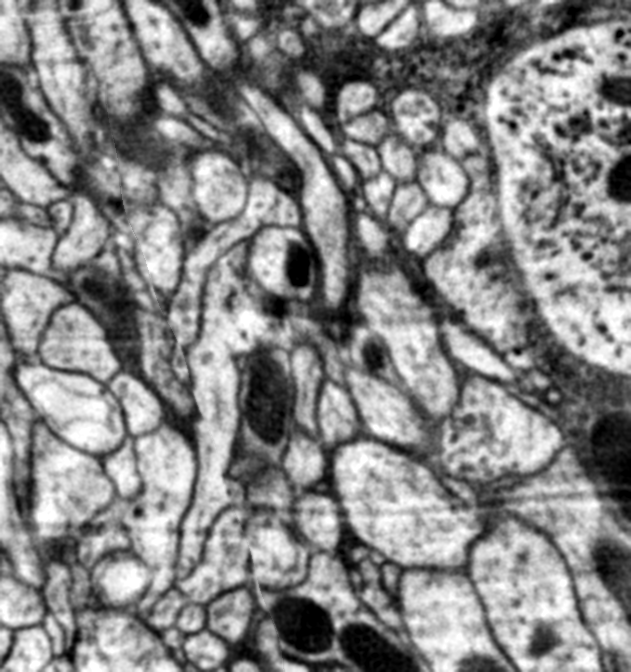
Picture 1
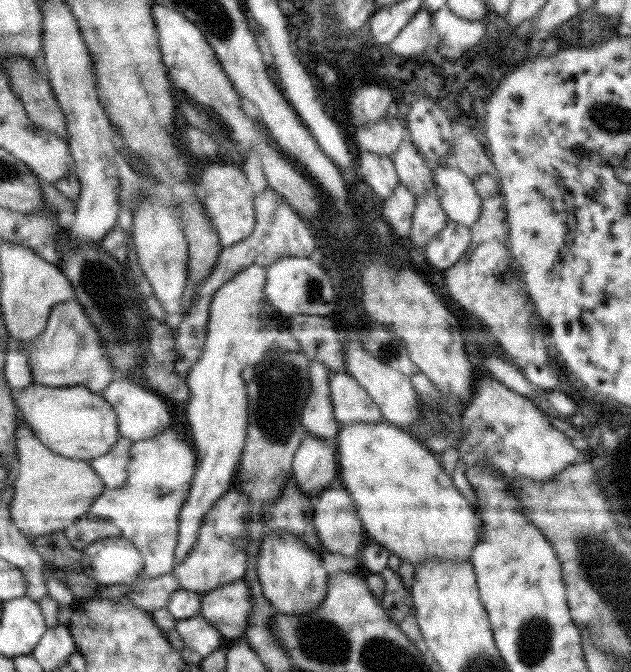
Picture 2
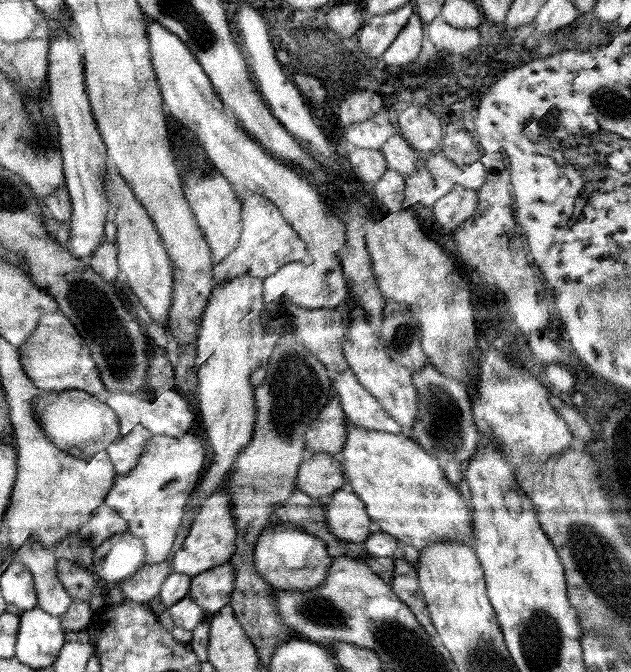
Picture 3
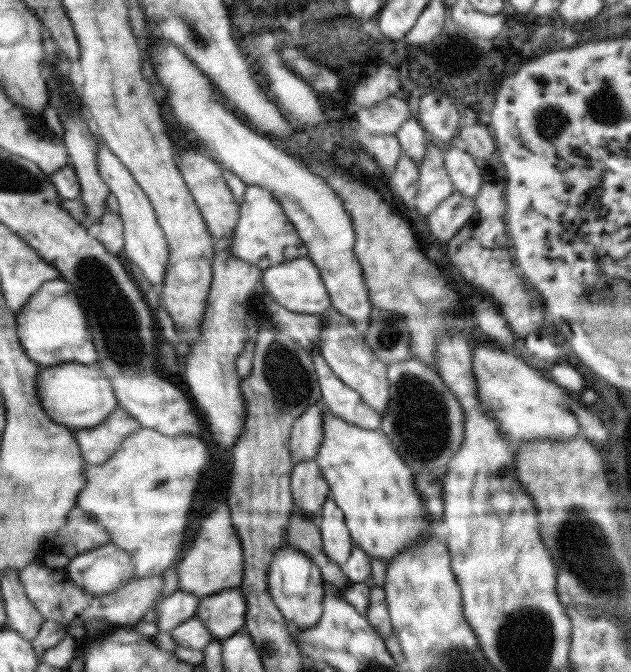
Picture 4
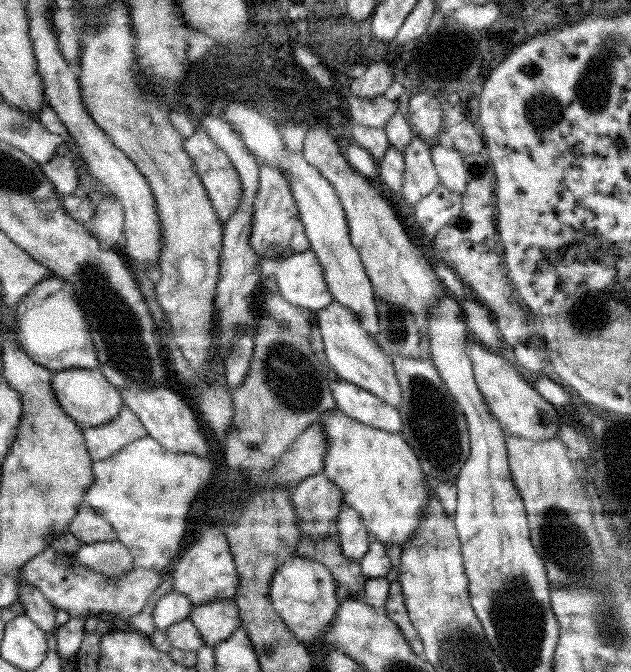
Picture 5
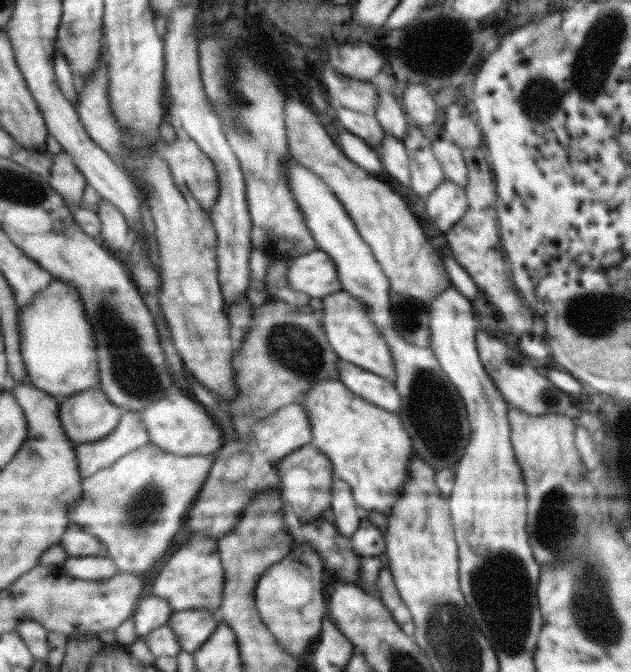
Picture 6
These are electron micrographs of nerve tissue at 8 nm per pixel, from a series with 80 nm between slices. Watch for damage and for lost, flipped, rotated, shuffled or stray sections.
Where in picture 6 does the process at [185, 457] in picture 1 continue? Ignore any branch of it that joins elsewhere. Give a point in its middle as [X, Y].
[137, 503]

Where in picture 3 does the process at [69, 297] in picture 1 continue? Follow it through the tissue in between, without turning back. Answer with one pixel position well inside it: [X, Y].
[15, 302]

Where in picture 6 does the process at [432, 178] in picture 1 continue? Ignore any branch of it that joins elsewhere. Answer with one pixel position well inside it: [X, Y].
[450, 157]

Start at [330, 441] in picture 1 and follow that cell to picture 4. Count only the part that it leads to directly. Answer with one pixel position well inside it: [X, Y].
[339, 399]

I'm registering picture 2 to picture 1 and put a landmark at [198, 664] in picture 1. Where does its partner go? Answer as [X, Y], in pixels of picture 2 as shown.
[198, 649]

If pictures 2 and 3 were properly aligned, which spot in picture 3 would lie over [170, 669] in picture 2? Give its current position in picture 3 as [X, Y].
[167, 651]

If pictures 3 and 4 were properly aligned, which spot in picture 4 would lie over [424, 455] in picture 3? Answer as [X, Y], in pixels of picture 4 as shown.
[399, 454]

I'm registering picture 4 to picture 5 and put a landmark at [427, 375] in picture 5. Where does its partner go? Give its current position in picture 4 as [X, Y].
[416, 372]

